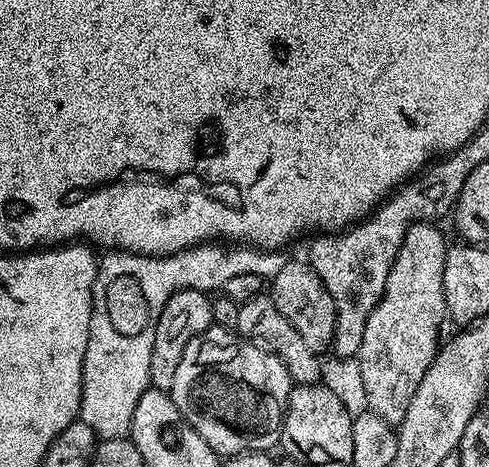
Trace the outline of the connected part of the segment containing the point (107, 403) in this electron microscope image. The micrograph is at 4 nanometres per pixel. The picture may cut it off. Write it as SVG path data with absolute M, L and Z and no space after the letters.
M206 243L192 245L178 253L168 253L165 257L144 257L142 253L109 251L97 263L97 278L93 281L93 310L91 327L87 339L87 351L83 359L83 379L81 380L81 411L79 419L91 427L98 438L129 437L131 419L135 406L150 388L151 351L155 347L155 331L167 299L178 289L199 289L209 295L224 290L225 284L238 275L259 275L272 279L279 275L287 257L275 249L258 249L240 243Z

